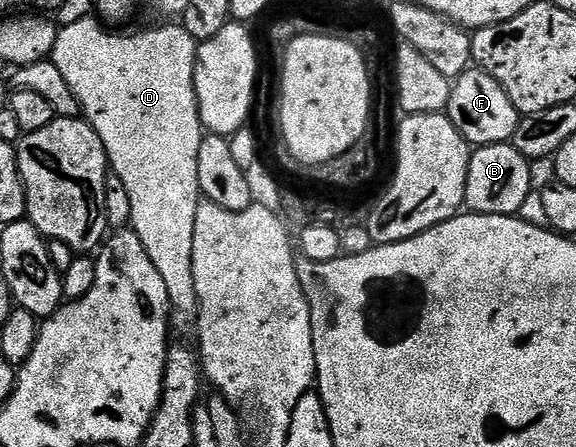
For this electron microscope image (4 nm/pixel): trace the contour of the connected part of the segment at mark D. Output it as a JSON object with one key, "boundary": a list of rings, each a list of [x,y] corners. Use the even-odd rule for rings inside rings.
{"boundary":[[[87,18],[61,27],[50,59],[54,66],[58,66],[62,78],[66,78],[70,90],[74,90],[83,119],[88,121],[98,138],[102,138],[111,175],[122,178],[122,186],[126,186],[132,215],[130,228],[138,234],[138,238],[142,238],[142,246],[146,246],[150,262],[154,262],[158,274],[162,274],[162,282],[166,282],[171,327],[191,329],[200,307],[194,290],[192,259],[194,214],[198,214],[198,206],[202,203],[198,150],[202,150],[206,135],[204,124],[200,121],[198,94],[194,86],[198,42],[180,22],[164,22],[166,24],[161,28],[152,28],[149,32],[119,36],[116,32],[107,32],[103,28],[105,25],[94,19]]]}

